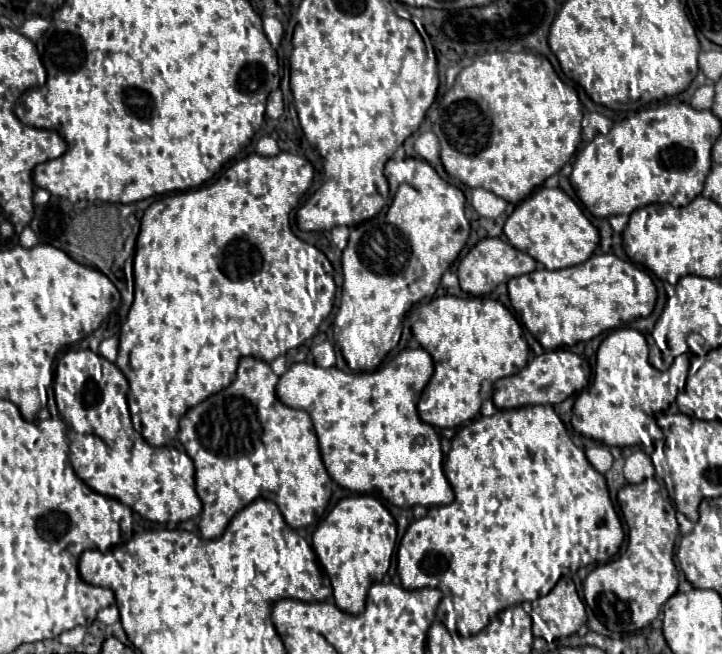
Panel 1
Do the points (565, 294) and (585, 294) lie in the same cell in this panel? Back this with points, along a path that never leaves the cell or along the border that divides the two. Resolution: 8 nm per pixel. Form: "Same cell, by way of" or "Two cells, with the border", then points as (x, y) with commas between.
Same cell, by way of (575, 293)

